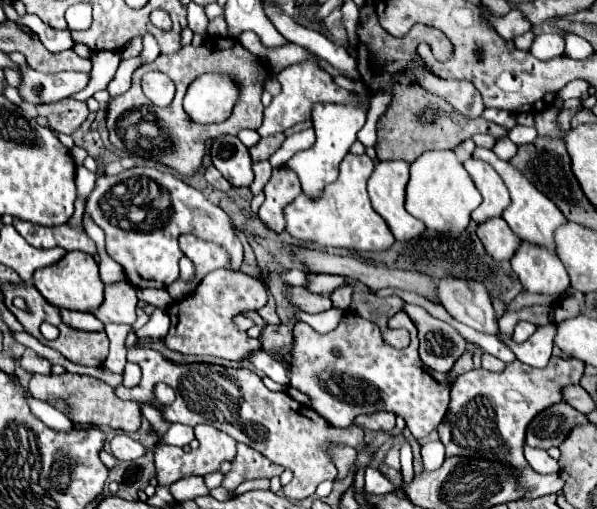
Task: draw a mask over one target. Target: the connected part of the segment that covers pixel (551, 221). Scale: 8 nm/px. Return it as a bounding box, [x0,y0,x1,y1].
[474,147,566,251]

